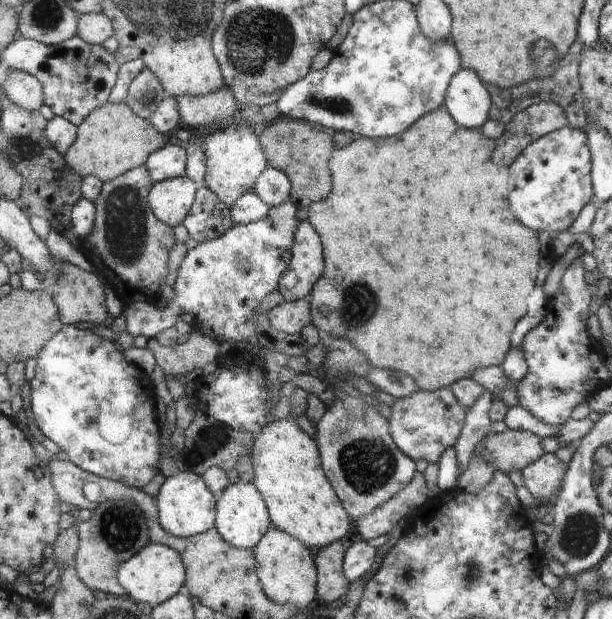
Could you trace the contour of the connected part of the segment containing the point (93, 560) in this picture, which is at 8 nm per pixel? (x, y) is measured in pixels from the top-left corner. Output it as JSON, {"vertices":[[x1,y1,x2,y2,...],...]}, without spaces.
{"vertices":[[105,500,87,521,79,524,81,545,75,562,79,575,93,590,128,596,128,590,119,579,120,567,152,543,150,533,150,519,136,501]]}

